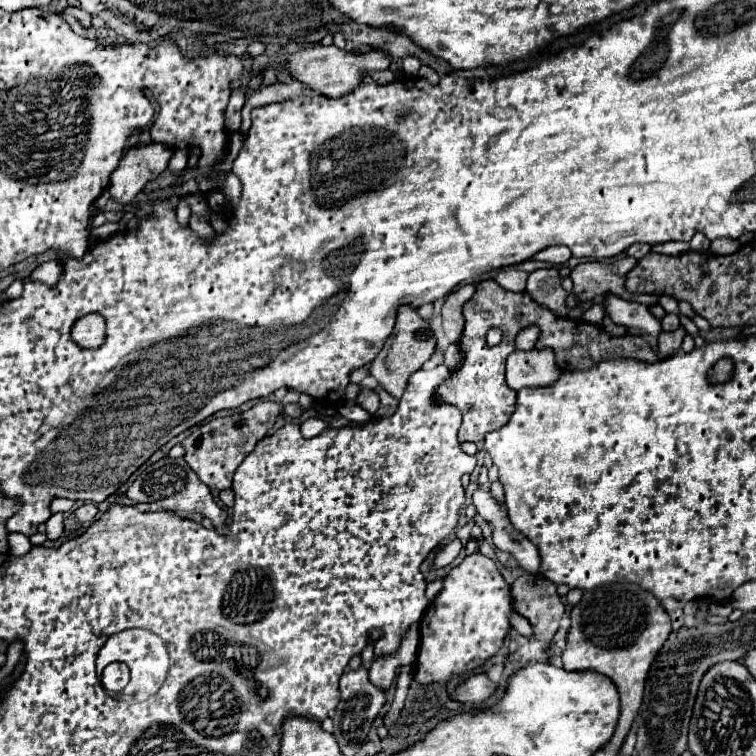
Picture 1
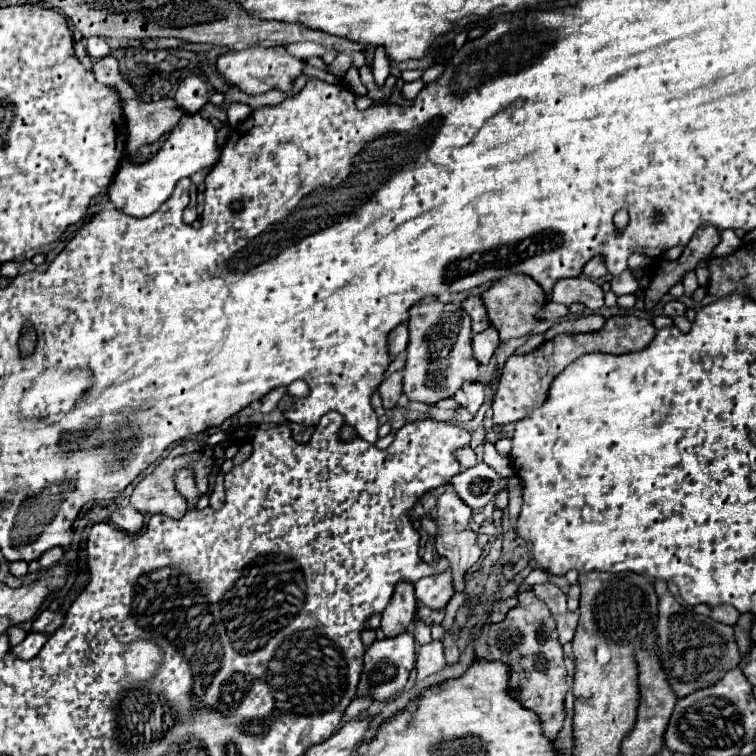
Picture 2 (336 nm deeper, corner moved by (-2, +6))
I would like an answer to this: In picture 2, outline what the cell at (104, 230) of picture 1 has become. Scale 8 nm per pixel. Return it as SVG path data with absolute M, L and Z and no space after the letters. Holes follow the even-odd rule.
M182 115L176 129L170 133L170 137L160 147L158 155L150 159L148 163L136 165L130 161L124 161L108 187L109 200L114 207L126 215L132 217L146 217L154 213L174 191L174 185L182 177L190 177L200 169L212 167L220 157L220 145L216 141L216 129L210 121L196 115ZM198 123L198 125L196 125Z

